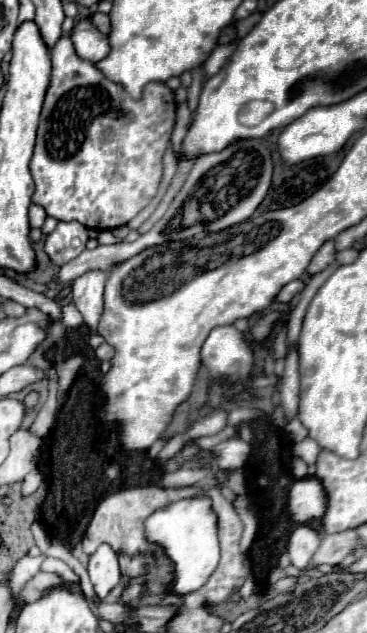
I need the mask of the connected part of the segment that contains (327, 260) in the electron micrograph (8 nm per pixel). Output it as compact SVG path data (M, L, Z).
M334 241L324 243L324 245L318 249L318 253L312 257L312 261L310 261L310 265L308 265L308 275L318 275L322 269L326 269L326 267L334 261L334 253L336 253Z

